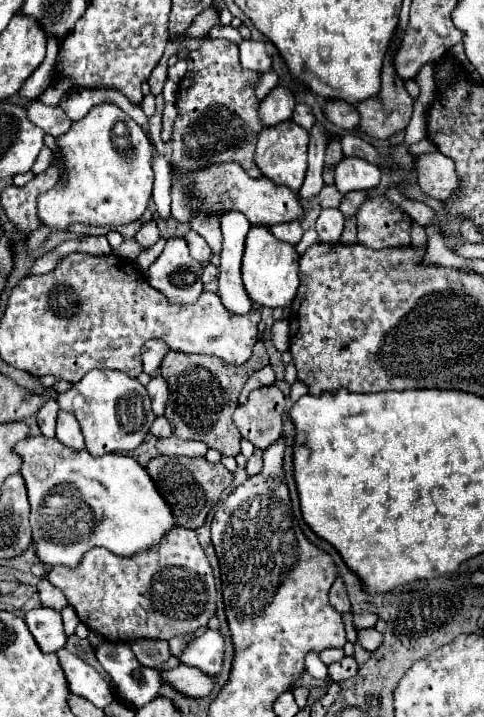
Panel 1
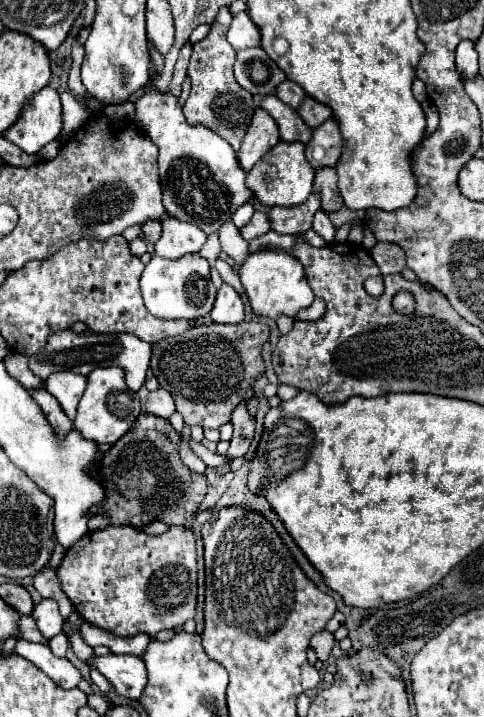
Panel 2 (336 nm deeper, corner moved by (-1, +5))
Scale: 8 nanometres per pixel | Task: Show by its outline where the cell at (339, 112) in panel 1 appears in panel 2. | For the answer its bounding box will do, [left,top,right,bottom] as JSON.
[298,97,332,127]

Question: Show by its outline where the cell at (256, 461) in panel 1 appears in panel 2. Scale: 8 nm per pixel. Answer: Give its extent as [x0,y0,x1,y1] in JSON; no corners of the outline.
[190,441,230,467]

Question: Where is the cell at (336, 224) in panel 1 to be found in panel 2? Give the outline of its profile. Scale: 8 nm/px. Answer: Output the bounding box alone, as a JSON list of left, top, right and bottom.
[312,211,336,241]

